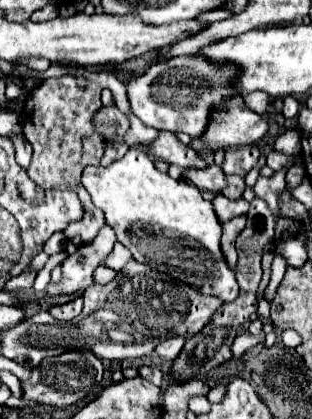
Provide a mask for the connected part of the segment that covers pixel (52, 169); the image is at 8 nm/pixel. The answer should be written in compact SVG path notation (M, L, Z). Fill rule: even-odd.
M73 76L49 78L41 80L27 96L25 108L21 112L23 136L33 146L33 160L27 168L27 174L37 186L57 188L57 190L75 190L85 206L83 220L67 226L63 232L65 238L73 240L79 236L81 240L93 240L97 232L105 226L103 212L91 204L87 190L81 184L81 172L87 166L97 166L105 152L105 136L93 126L93 116L101 110L101 88L97 84L89 84L89 88L81 90Z

